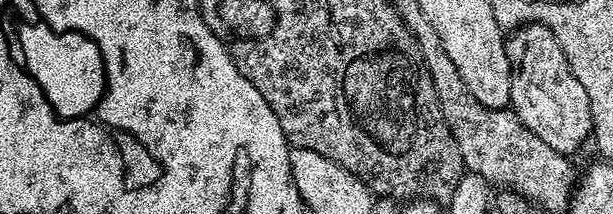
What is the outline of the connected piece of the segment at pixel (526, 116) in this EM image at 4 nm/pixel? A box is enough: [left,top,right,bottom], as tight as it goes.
[506,22,594,156]

